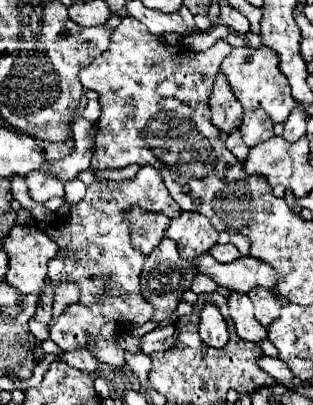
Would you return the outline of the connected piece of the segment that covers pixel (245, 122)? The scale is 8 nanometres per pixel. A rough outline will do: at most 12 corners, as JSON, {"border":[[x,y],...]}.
{"border":[[261,110],[241,116],[239,132],[251,148],[273,136],[273,120]]}

